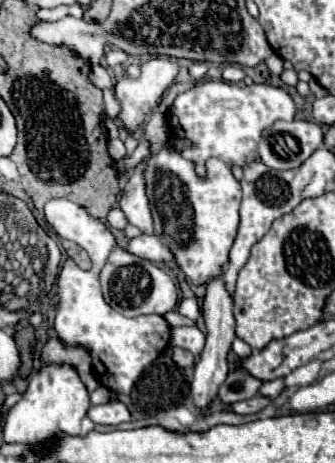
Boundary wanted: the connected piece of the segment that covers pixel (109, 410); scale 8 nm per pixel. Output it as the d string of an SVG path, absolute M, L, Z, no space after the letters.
M108 401L104 405L92 405L88 409L88 417L94 423L102 423L102 425L120 425L124 421L130 421L130 413L128 413L126 405L120 401Z

